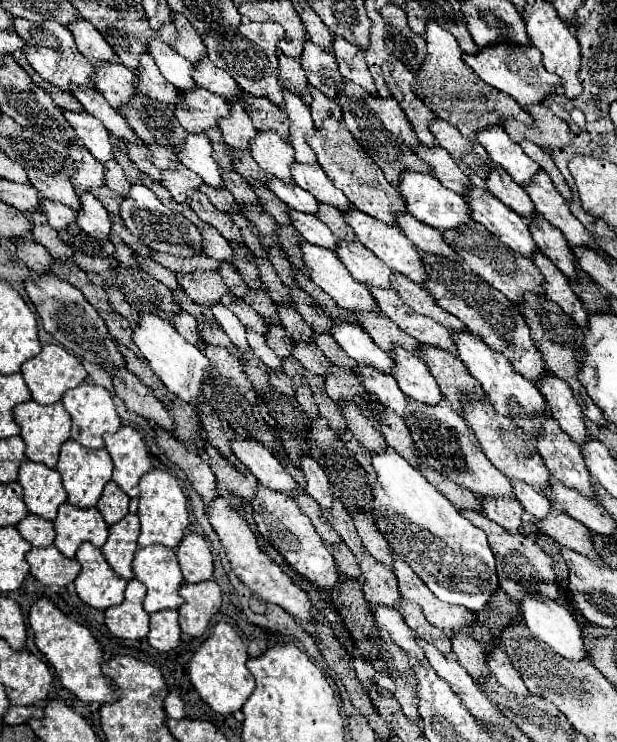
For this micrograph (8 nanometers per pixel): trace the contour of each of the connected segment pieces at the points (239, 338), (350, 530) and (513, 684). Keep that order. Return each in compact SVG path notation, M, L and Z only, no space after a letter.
M219 303L219 305L213 305L211 311L213 311L213 315L217 317L221 329L229 335L229 339L231 339L241 351L251 351L251 349L249 349L249 343L247 343L245 325L243 325L227 307L223 307L221 303Z
M335 499L333 507L329 511L325 511L325 517L333 525L333 529L341 535L343 543L353 551L355 557L359 557L359 555L365 553L365 547L363 547L363 543L359 539L353 519L339 499Z
M495 647L491 653L489 653L489 669L491 673L497 677L497 681L509 689L513 695L521 695L521 697L529 697L529 689L525 687L521 675L517 673L517 669L511 665L509 657L505 655L505 651L501 647Z

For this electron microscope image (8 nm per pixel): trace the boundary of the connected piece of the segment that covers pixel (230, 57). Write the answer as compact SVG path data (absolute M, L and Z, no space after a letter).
M241 23L241 27L217 27L209 35L201 35L207 45L207 57L223 71L233 75L241 89L255 97L265 97L277 107L283 101L283 85L279 81L279 51L277 41L285 37L285 31L277 23Z

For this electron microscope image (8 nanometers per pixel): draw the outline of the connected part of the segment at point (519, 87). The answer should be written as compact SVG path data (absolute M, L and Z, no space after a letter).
M495 45L495 47L487 47L481 49L479 55L467 55L463 53L465 63L491 87L511 95L521 107L529 107L529 105L539 105L545 101L545 97L549 97L551 93L561 89L561 79L555 73L549 73L543 67L541 61L541 53L531 45L531 47L521 47L521 45Z

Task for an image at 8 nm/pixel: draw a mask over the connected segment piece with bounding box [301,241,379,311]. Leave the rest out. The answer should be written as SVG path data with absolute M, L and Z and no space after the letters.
M307 241L301 243L301 251L313 283L329 293L339 307L347 311L379 311L371 291L351 277L333 251Z

